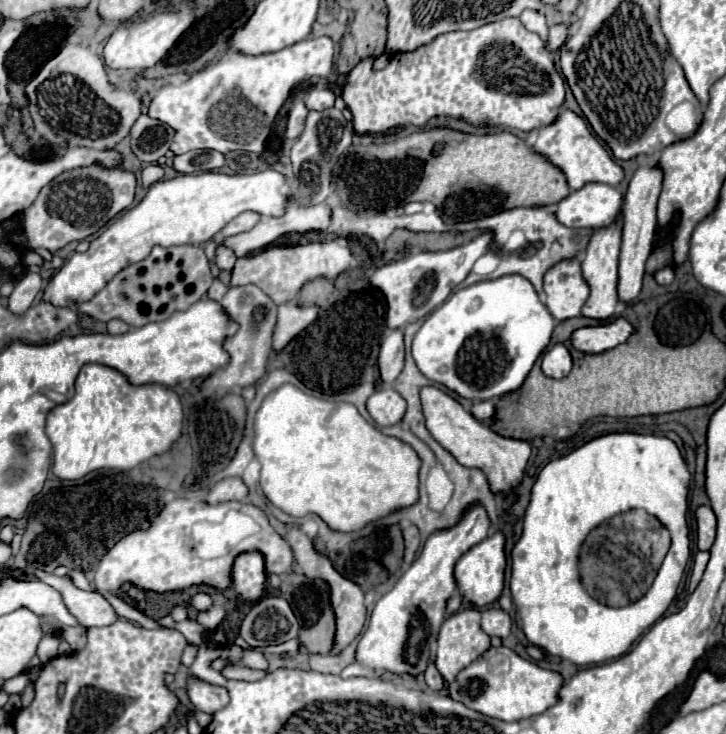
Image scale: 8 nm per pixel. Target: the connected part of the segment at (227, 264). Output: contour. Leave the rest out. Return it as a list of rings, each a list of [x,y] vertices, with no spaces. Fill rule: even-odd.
[[[220,246],[218,248],[218,256],[216,256],[216,264],[218,264],[218,268],[220,270],[232,270],[234,268],[234,264],[236,264],[236,254],[232,252],[232,250],[228,250],[226,246]],[[222,248],[222,250],[220,250]],[[226,248],[226,250],[224,250]]]

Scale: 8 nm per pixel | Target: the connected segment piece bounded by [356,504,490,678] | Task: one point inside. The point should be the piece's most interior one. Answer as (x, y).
(404, 624)

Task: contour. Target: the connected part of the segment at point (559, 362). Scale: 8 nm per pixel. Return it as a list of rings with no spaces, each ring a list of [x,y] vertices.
[[[556,344],[550,352],[544,354],[542,370],[552,372],[552,378],[564,378],[572,370],[572,356],[564,344]]]

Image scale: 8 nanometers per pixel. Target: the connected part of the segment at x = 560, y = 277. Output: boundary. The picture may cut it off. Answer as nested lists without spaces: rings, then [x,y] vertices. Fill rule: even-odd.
[[[574,260],[556,264],[544,276],[544,292],[546,308],[558,322],[580,316],[580,310],[590,296],[590,288],[582,278],[580,264]]]

